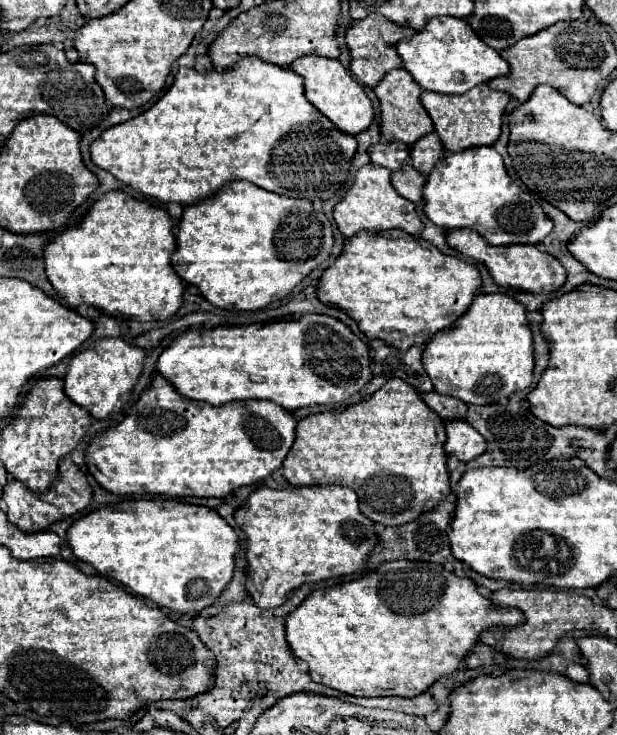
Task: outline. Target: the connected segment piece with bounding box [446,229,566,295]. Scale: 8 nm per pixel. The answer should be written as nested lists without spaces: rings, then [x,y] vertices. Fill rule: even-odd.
[[[456,229],[456,231],[446,231],[446,243],[456,249],[458,253],[472,257],[480,263],[484,263],[492,275],[492,279],[500,287],[510,287],[518,291],[528,291],[528,293],[542,293],[548,295],[556,291],[558,287],[564,285],[566,271],[560,265],[556,257],[552,257],[546,251],[540,251],[536,245],[508,245],[508,247],[492,247],[484,241],[482,235],[478,235],[472,229]]]

